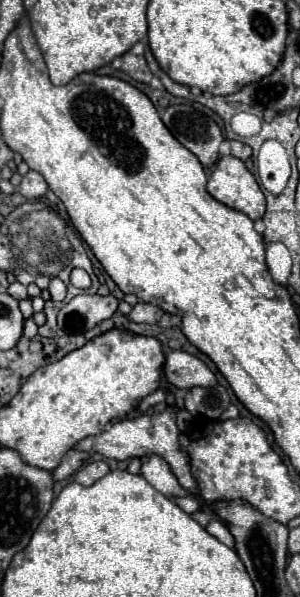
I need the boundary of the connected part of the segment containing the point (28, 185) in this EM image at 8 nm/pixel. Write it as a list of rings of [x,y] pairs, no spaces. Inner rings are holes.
[[[30,170],[26,176],[22,176],[22,184],[18,188],[18,192],[24,198],[42,198],[46,194],[46,190],[48,190],[46,180],[34,170]]]

